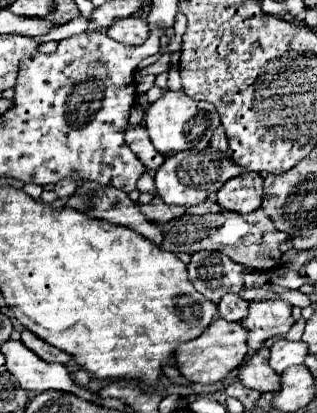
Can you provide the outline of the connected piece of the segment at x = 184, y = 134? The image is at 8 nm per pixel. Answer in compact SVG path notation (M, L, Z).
M166 90L164 96L158 98L154 104L150 104L146 110L148 136L154 148L166 156L192 148L204 150L218 126L220 126L220 114L216 106L204 100L194 100L184 90Z

